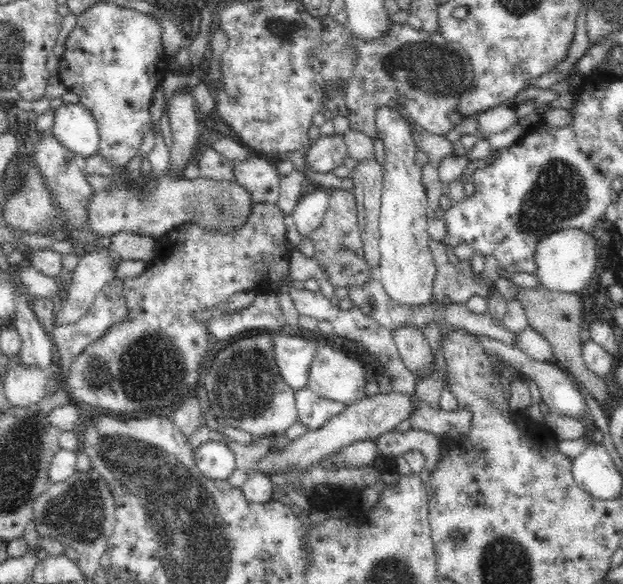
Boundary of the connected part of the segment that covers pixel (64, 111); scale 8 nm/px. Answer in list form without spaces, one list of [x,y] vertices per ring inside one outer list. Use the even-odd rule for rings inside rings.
[[[63,104],[54,110],[52,134],[82,160],[98,154],[100,133],[93,114],[81,104]]]

